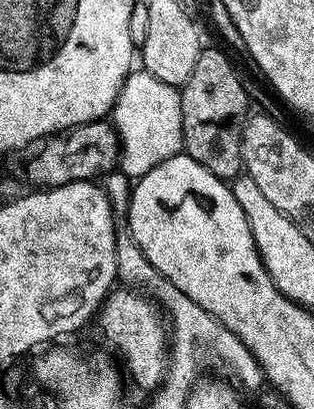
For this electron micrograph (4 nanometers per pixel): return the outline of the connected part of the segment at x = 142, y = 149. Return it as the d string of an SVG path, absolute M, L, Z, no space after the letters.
M146 71L130 72L129 77L123 83L123 87L117 96L117 102L113 104L111 124L117 130L119 142L119 169L131 179L147 175L151 167L159 167L167 159L171 159L177 153L182 152L181 140L181 94L178 86L161 82L155 75Z

